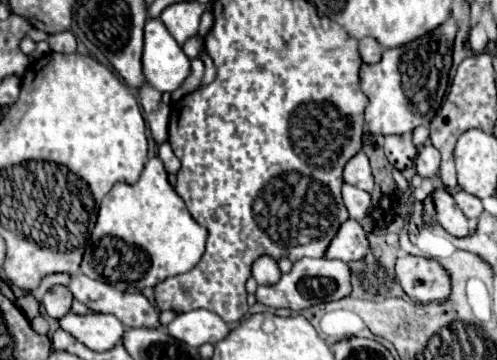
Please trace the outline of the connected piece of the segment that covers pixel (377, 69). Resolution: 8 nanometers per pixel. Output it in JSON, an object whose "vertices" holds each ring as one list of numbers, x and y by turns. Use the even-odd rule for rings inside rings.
{"vertices":[[450,17,432,33,398,49,386,49,380,63,360,67,360,87,370,99,366,107,366,127,372,135,402,135,418,125,428,125,442,105,448,71,452,67,452,43,458,25]]}

